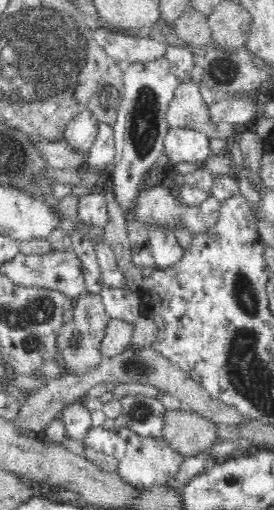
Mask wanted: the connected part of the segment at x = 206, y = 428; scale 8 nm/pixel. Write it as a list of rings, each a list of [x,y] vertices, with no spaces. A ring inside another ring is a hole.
[[[184,406],[163,412],[162,435],[184,456],[193,455],[218,440],[215,424]]]

